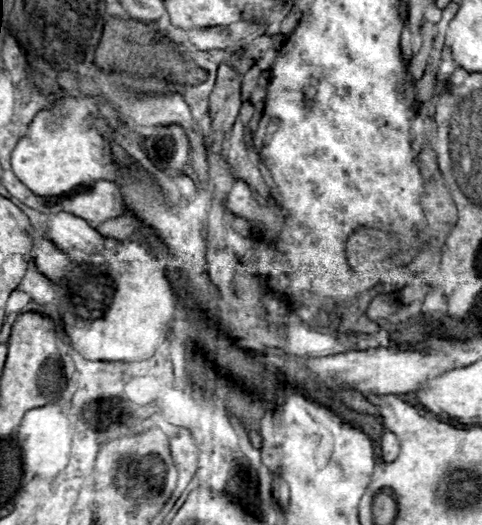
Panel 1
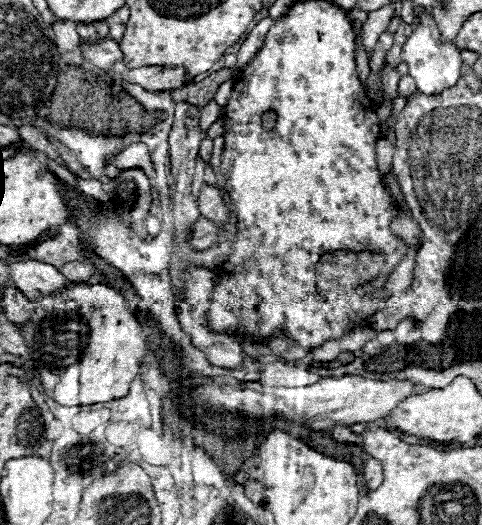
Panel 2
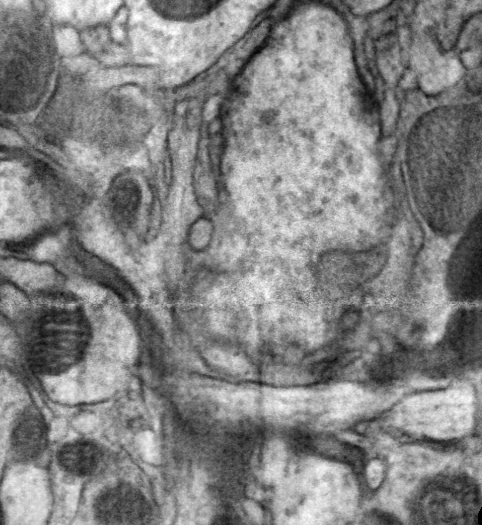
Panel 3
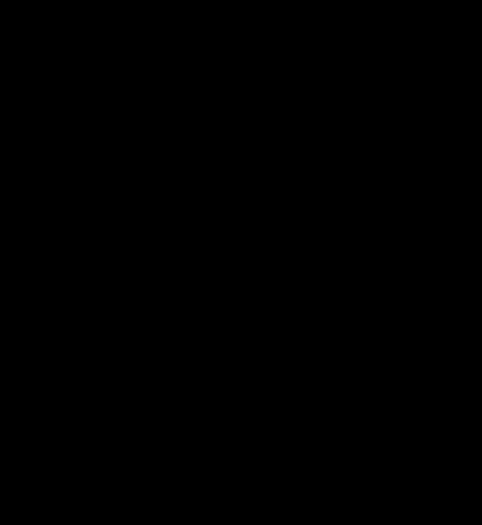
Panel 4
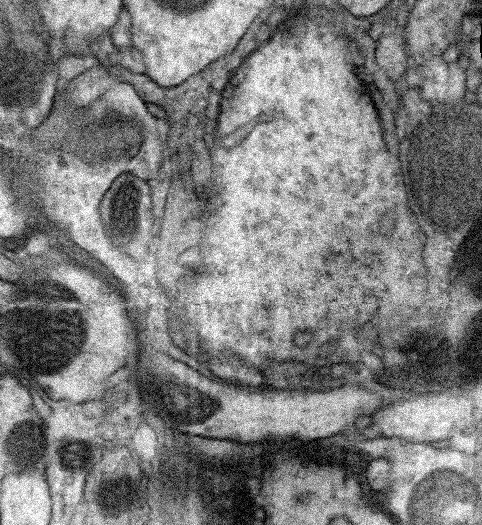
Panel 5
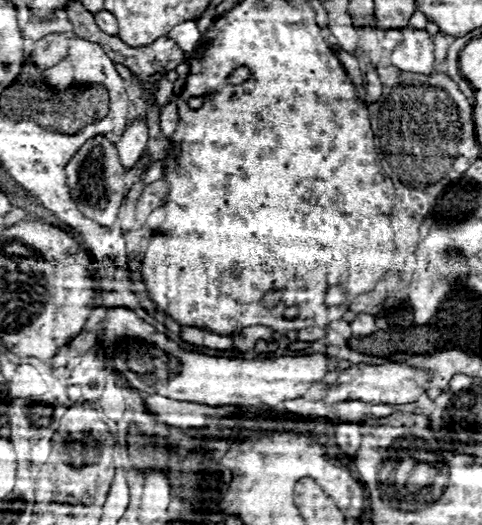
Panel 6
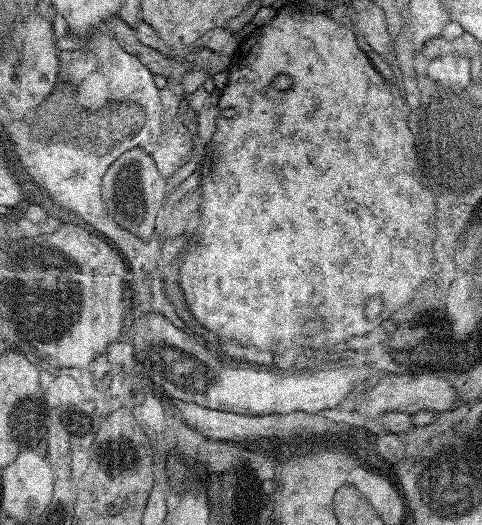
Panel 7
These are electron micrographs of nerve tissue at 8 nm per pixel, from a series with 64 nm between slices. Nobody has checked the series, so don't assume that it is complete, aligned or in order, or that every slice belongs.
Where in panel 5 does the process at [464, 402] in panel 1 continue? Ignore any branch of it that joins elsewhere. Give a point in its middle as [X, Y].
[429, 418]

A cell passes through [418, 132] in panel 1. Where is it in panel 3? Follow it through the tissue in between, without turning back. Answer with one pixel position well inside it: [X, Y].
[388, 148]

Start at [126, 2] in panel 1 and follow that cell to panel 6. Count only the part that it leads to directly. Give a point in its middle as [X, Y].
[108, 24]

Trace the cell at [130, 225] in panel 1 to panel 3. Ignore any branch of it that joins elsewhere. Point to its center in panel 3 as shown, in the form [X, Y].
[67, 267]

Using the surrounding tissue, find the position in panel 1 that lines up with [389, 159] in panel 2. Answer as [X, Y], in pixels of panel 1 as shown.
[427, 135]

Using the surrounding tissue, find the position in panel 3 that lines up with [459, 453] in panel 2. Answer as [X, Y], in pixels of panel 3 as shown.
[459, 453]

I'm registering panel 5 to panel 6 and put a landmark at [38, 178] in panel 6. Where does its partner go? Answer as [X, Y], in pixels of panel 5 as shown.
[70, 218]

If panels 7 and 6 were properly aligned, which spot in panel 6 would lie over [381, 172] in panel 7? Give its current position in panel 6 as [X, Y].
[344, 163]

